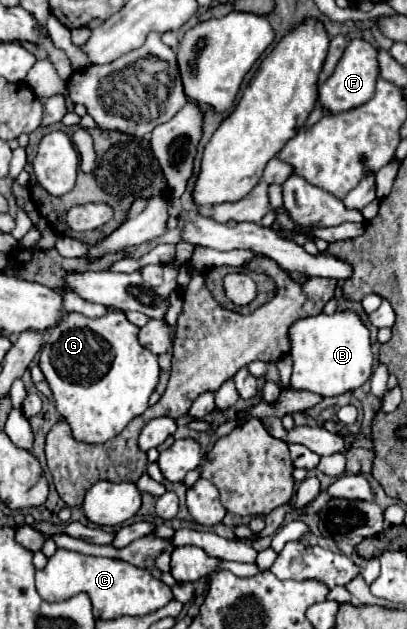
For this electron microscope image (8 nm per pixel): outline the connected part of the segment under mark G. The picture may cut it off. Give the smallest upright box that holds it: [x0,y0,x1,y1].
[40,311,160,443]

